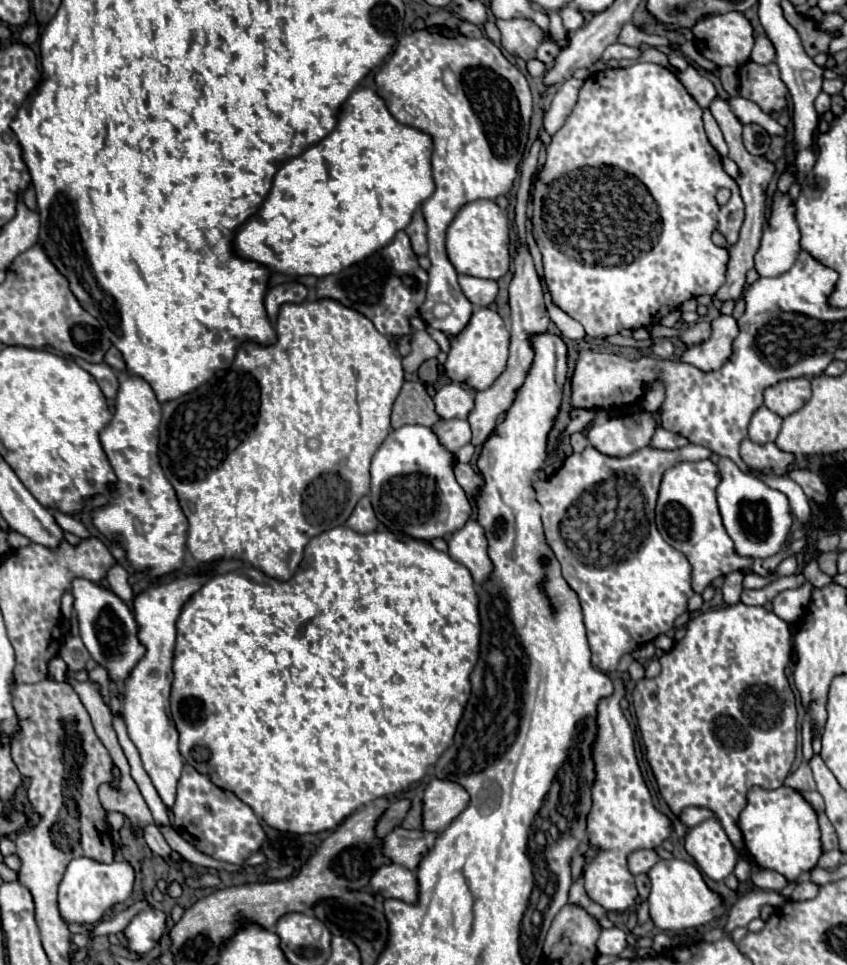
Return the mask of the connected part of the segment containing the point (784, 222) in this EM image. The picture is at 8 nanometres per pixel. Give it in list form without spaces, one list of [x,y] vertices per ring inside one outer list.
[[[774,195],[772,215],[764,229],[762,243],[754,255],[754,267],[760,277],[776,277],[786,273],[800,251],[800,233],[794,219],[794,205],[788,195]]]

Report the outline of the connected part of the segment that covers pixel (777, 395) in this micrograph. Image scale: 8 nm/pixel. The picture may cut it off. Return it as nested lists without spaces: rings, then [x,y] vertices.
[[[808,377],[784,379],[768,389],[764,389],[764,405],[780,417],[788,417],[798,411],[812,395],[812,385]]]

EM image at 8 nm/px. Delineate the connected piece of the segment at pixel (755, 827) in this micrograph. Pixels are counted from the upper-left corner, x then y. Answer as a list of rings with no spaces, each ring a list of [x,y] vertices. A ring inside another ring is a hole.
[[[784,785],[774,791],[752,787],[748,793],[748,805],[740,813],[738,827],[744,835],[746,851],[754,857],[754,861],[762,869],[782,873],[790,881],[794,881],[802,871],[812,869],[822,855],[816,811],[798,791]]]

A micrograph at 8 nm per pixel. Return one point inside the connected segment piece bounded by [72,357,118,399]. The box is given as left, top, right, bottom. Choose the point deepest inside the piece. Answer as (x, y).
(104, 374)

